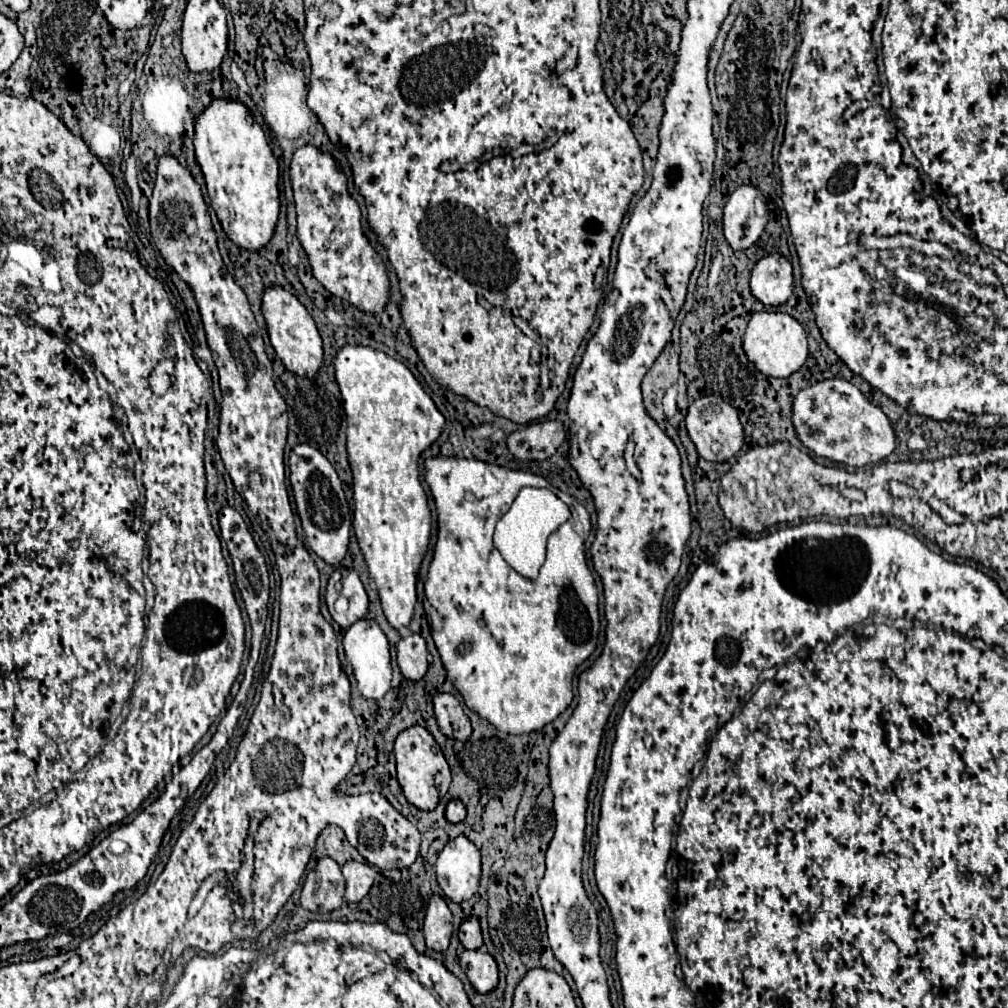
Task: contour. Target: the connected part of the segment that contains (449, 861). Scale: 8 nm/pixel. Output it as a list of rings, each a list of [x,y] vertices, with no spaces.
[[[457,836],[455,840],[447,842],[447,846],[437,856],[435,874],[437,884],[451,902],[461,904],[469,900],[479,888],[481,876],[479,850],[469,838]]]

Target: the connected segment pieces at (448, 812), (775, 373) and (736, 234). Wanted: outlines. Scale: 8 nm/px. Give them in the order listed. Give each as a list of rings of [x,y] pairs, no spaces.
[[[451,800],[447,804],[447,808],[445,808],[445,818],[449,822],[453,822],[453,824],[463,822],[463,818],[465,818],[465,806],[463,806],[463,802],[461,800]]]
[[[757,312],[751,316],[747,324],[747,330],[743,336],[743,350],[761,374],[771,376],[771,378],[787,378],[793,372],[797,372],[809,356],[807,332],[789,314]]]
[[[739,186],[723,210],[723,234],[733,250],[745,250],[757,244],[761,238],[767,216],[755,214],[755,198],[759,190],[755,186]]]

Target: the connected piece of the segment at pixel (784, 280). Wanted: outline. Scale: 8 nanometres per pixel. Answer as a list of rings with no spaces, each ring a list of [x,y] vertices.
[[[769,254],[751,270],[751,294],[765,306],[781,306],[793,294],[793,268],[787,258]]]

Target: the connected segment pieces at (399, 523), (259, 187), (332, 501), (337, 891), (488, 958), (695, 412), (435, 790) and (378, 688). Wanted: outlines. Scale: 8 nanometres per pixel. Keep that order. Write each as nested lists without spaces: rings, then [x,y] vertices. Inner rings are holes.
[[[345,344],[339,348],[333,366],[347,422],[345,428],[347,458],[353,470],[353,492],[355,492],[355,512],[353,512],[355,536],[365,556],[369,574],[377,584],[381,608],[389,624],[399,632],[403,632],[413,618],[413,606],[417,602],[417,592],[415,592],[417,572],[431,540],[431,510],[427,506],[427,494],[419,482],[417,460],[419,454],[439,438],[445,418],[435,408],[433,400],[425,394],[415,376],[409,372],[409,368],[381,350],[373,350],[369,346]]]
[[[213,98],[195,118],[195,156],[207,182],[211,208],[227,236],[245,250],[261,250],[279,218],[279,164],[261,124],[249,108],[233,98]]]
[[[297,444],[289,454],[289,480],[295,496],[297,512],[301,518],[301,526],[305,532],[307,546],[327,564],[337,566],[349,548],[349,532],[351,532],[351,512],[343,494],[341,480],[333,468],[333,464],[313,446]]]
[[[325,856],[307,874],[301,888],[301,906],[311,912],[331,912],[345,902],[345,882],[339,864]]]
[[[465,950],[461,954],[461,968],[479,994],[489,994],[497,988],[499,972],[491,954],[483,950]]]
[[[701,396],[701,398],[697,398],[689,406],[685,424],[687,424],[687,432],[689,432],[697,452],[709,462],[731,460],[745,444],[745,432],[743,432],[743,426],[739,422],[737,410],[731,404],[727,404],[723,398],[717,398],[717,396]]]
[[[411,726],[397,736],[393,754],[397,760],[397,780],[403,788],[405,798],[419,810],[433,810],[447,794],[447,788],[451,784],[449,764],[441,748],[437,750],[437,742],[433,740],[433,736],[423,726]]]
[[[361,618],[353,626],[347,628],[343,638],[343,648],[349,664],[353,666],[353,674],[357,680],[357,688],[363,698],[379,700],[391,688],[391,660],[389,660],[389,642],[383,630],[371,618]]]

